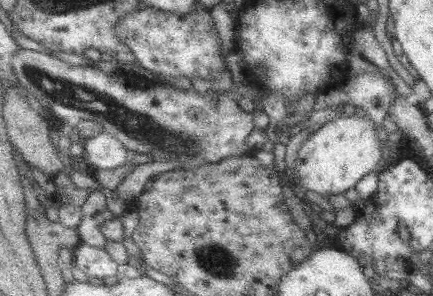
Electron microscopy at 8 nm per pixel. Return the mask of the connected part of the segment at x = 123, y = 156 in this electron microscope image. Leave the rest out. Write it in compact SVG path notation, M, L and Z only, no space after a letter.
M107 131L83 142L86 163L99 169L112 170L124 166L130 159L130 150Z

